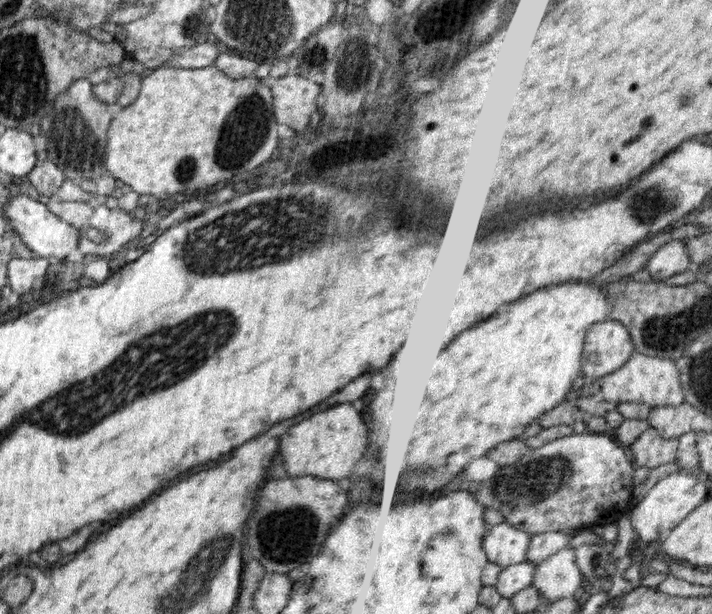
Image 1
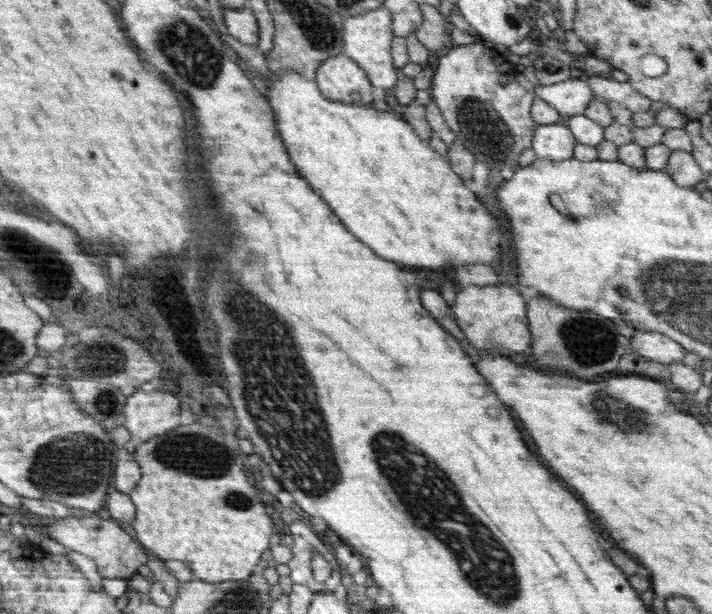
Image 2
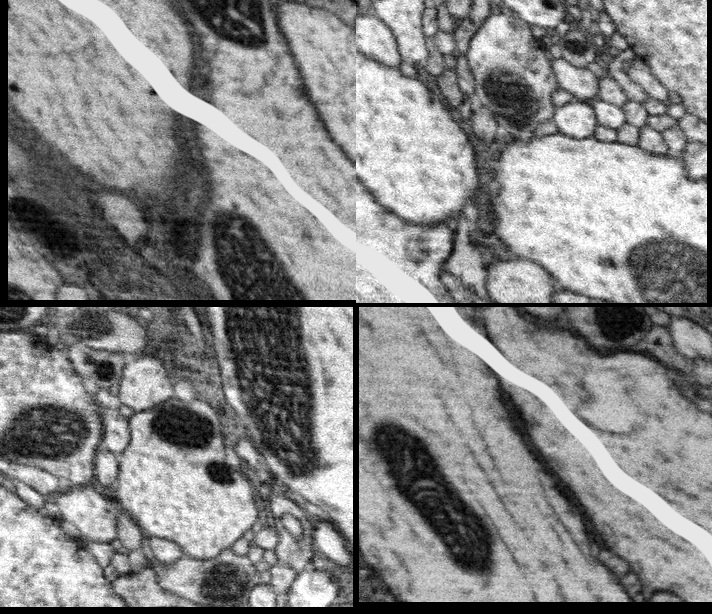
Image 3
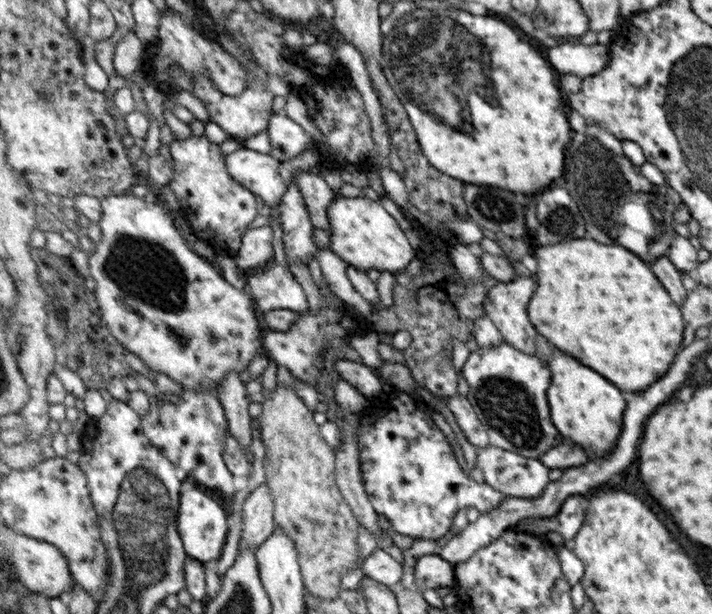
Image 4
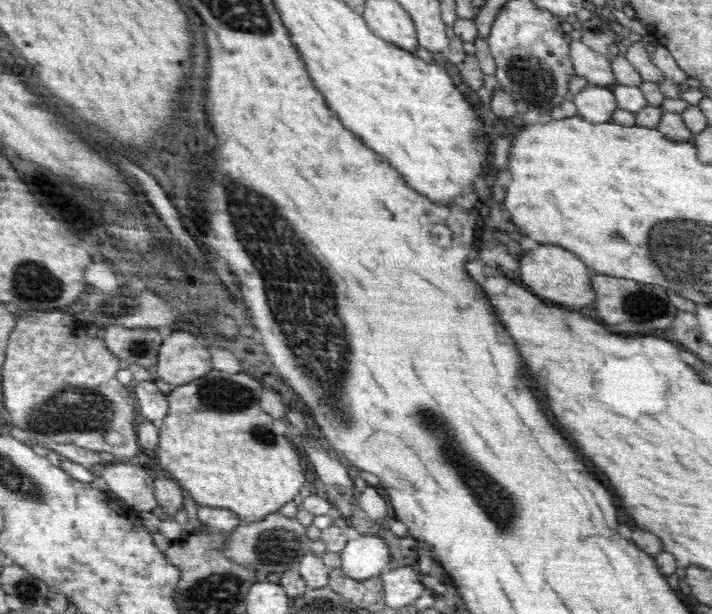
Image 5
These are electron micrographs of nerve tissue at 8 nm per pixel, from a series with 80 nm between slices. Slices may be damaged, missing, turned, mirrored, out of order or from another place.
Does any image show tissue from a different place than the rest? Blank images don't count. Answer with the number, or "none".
4

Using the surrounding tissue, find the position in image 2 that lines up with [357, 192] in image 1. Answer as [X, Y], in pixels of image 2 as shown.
[233, 331]

